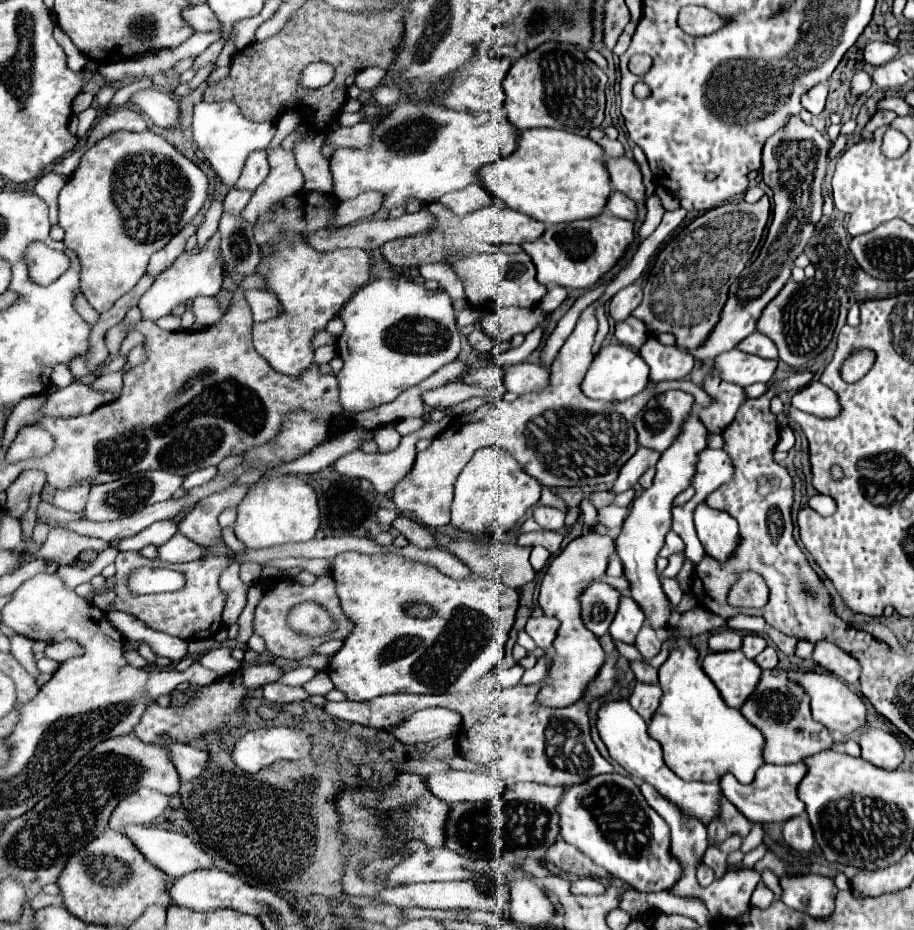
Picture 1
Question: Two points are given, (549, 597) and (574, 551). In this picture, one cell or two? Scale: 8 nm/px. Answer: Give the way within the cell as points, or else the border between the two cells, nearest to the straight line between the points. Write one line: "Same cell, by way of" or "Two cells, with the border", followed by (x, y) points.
Same cell, by way of (553, 593)

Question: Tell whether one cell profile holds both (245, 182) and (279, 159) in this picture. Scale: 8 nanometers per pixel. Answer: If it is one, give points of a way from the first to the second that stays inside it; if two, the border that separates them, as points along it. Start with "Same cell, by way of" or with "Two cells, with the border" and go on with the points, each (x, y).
Two cells, with the border (253, 194), (260, 188), (260, 185), (263, 185), (263, 182), (269, 175), (270, 164), (268, 163), (267, 154)

